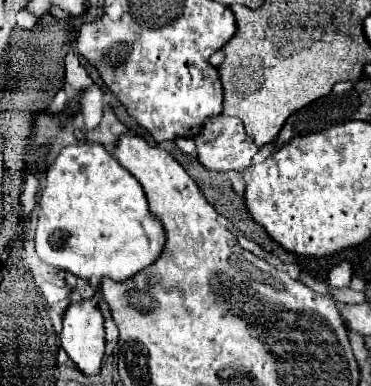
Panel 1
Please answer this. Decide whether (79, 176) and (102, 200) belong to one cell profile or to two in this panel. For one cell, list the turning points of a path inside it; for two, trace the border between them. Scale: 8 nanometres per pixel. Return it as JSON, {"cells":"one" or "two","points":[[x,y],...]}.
{"cells":"one","points":[[83,190]]}

